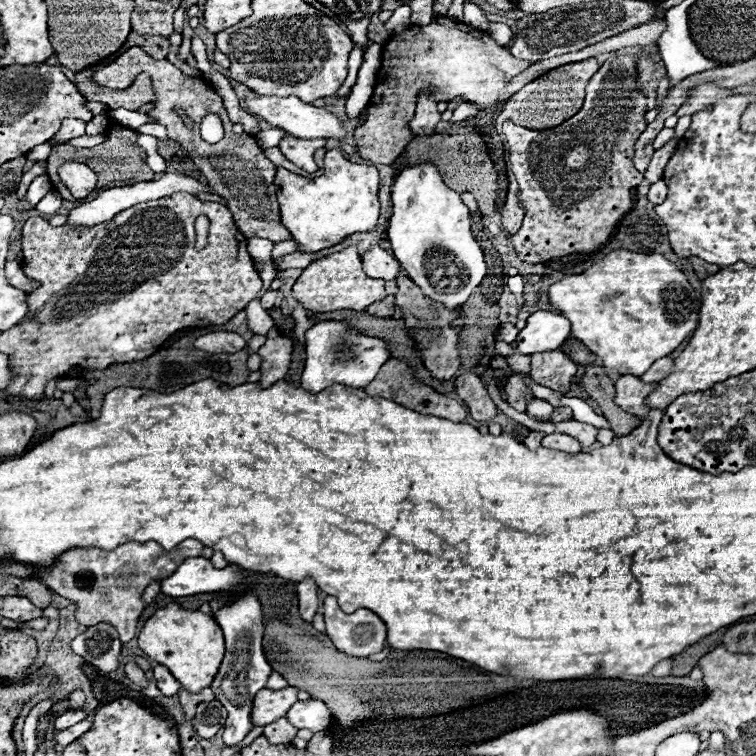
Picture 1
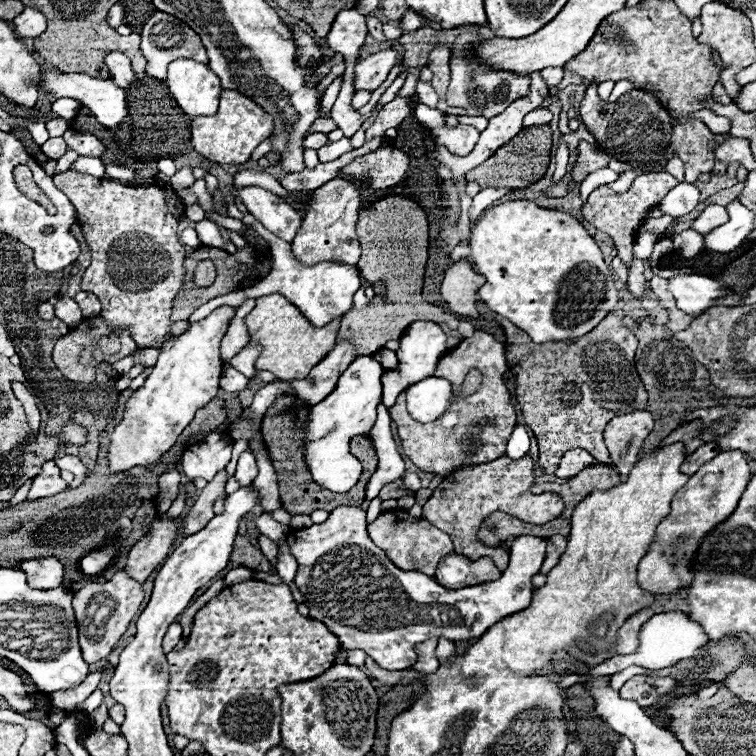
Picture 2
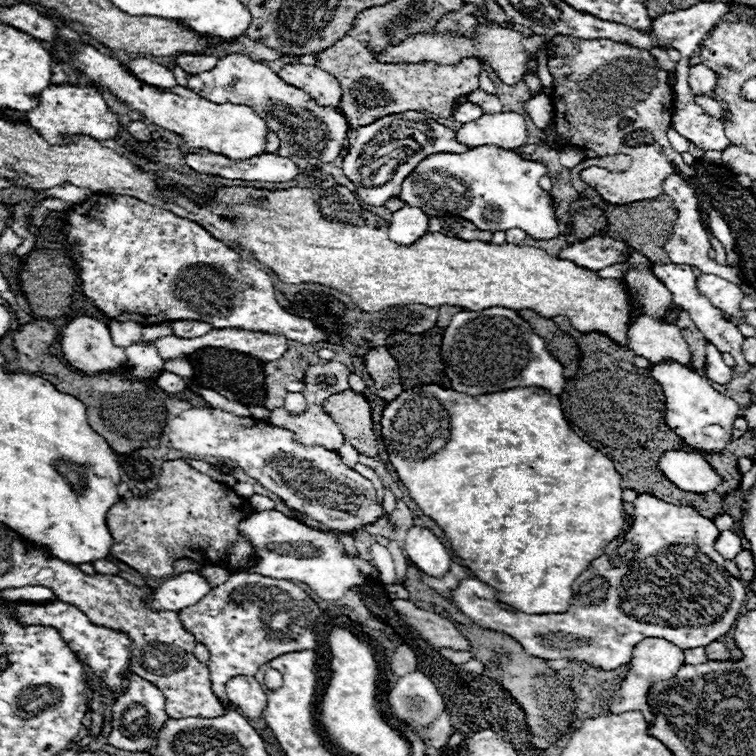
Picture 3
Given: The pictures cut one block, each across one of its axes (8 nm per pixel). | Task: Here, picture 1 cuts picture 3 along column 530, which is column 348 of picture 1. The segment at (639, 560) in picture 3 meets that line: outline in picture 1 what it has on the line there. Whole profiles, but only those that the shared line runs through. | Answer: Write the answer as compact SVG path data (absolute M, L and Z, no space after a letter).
M326 596L324 620L328 638L340 652L348 656L366 658L370 654L382 652L386 646L386 626L370 610L360 608L352 614L344 614L336 604L336 598Z

